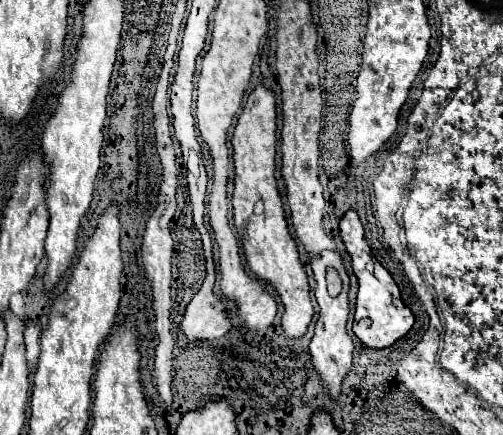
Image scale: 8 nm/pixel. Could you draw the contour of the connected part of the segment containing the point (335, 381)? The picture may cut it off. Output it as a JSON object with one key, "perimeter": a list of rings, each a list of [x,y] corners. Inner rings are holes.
{"perimeter":[[[333,250],[321,252],[321,256],[313,260],[311,268],[313,268],[313,274],[315,274],[315,280],[317,280],[315,298],[317,298],[317,304],[319,304],[321,310],[319,310],[319,320],[315,324],[315,334],[313,334],[311,344],[309,344],[309,354],[311,354],[311,362],[313,362],[315,372],[319,374],[321,384],[329,390],[329,400],[335,402],[341,396],[341,382],[343,382],[345,374],[349,372],[349,368],[351,368],[351,356],[353,356],[353,340],[351,340],[351,336],[345,330],[347,314],[349,314],[349,300],[347,300],[349,278],[347,278],[347,272],[343,268],[343,260],[341,260],[339,252],[333,252]],[[329,266],[333,266],[339,272],[341,282],[343,282],[343,290],[335,298],[329,296],[327,282],[325,282],[325,274],[327,274]]]}

